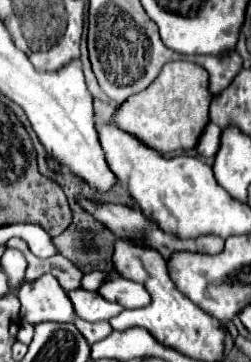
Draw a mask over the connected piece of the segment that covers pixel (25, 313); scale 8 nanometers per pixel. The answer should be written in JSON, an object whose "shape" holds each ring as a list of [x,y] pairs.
{"shape":[[[42,275],[32,283],[24,283],[18,291],[22,303],[22,319],[38,325],[44,321],[54,323],[74,323],[74,305],[70,303],[68,293],[62,289],[54,275]]]}

